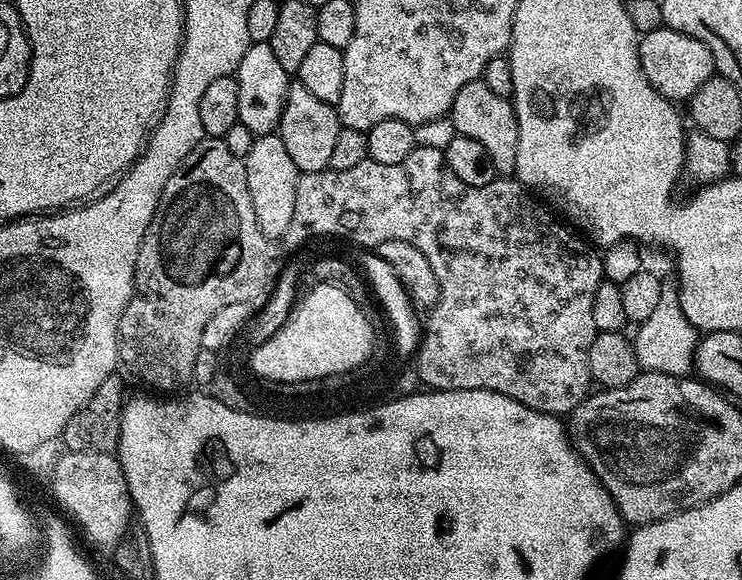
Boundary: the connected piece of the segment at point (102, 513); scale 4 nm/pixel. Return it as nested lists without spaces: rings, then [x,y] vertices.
[[[65,451],[63,455],[53,466],[50,477],[55,503],[60,503],[80,523],[81,530],[94,543],[115,546],[126,536],[128,519],[134,516],[132,495],[128,493],[128,483],[120,469],[119,459],[111,452],[82,454]]]

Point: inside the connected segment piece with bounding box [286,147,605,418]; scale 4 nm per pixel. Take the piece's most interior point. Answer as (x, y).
(514, 315)

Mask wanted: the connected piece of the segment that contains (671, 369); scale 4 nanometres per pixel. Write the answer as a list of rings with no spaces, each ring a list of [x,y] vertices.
[[[661,283],[658,306],[654,306],[650,318],[646,318],[646,322],[638,325],[635,331],[636,357],[643,371],[661,372],[671,376],[688,376],[693,371],[698,330],[688,321],[686,314],[682,314],[680,294],[675,283]]]

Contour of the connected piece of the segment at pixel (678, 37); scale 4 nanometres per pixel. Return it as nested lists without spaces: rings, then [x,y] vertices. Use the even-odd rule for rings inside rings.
[[[660,27],[650,30],[639,37],[640,65],[642,74],[646,74],[646,82],[658,90],[667,100],[687,102],[716,72],[716,63],[710,50],[698,38],[690,38],[690,34],[682,34],[673,28]]]

